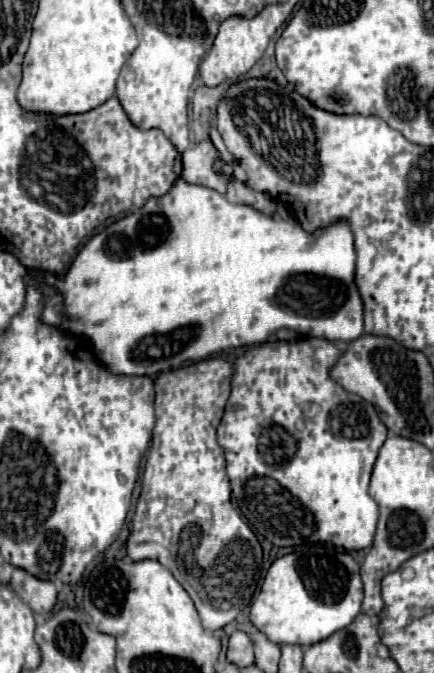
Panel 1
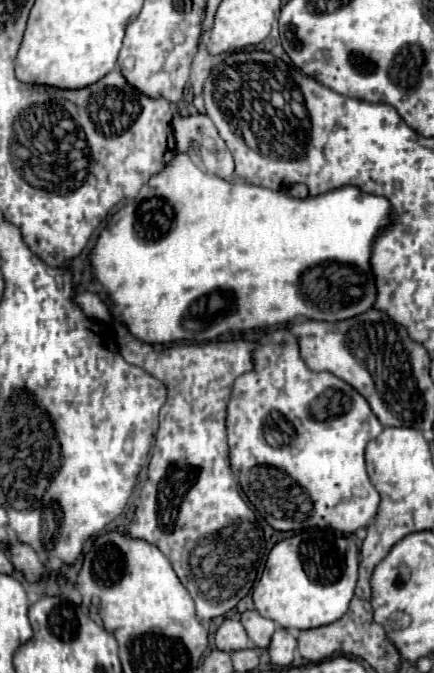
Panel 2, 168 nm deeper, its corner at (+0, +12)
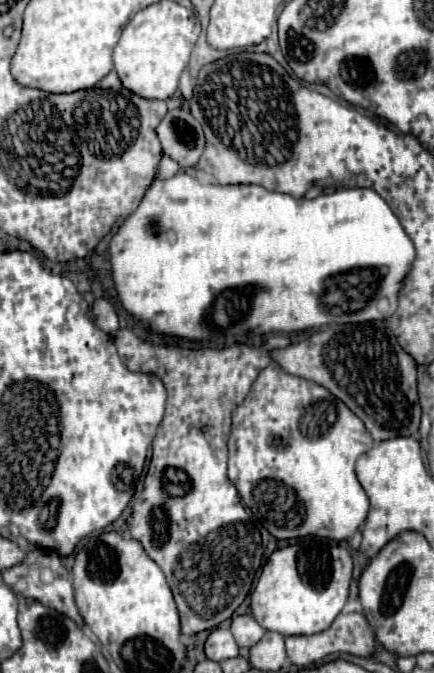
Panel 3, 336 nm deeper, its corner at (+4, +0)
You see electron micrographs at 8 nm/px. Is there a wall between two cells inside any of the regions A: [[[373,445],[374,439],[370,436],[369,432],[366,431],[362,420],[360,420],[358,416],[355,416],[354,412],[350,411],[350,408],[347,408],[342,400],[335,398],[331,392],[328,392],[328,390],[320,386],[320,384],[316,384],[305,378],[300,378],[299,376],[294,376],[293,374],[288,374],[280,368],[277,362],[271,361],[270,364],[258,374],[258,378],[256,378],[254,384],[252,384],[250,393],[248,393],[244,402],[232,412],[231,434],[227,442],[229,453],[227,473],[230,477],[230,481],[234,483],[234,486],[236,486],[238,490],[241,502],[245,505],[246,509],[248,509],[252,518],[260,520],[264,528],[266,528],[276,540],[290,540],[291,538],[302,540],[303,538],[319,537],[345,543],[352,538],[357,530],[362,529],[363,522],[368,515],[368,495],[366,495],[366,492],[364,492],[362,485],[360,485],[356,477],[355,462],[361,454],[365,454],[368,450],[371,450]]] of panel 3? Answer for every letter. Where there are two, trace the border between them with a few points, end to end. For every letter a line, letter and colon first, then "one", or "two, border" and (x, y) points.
A: one

